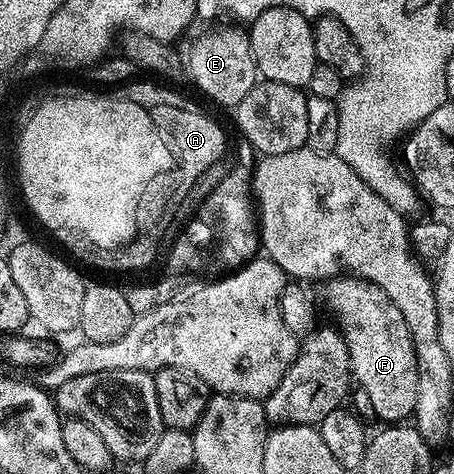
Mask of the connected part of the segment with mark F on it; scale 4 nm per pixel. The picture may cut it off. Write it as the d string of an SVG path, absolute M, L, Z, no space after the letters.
M336 276L332 277L327 282L327 298L331 301L331 306L335 309L335 314L339 317L339 323L337 323L338 329L341 331L343 338L347 341L347 347L349 348L349 360L351 361L351 372L354 381L358 385L365 388L365 392L369 392L369 400L373 400L373 412L375 418L378 421L383 421L383 424L403 424L408 421L414 415L415 412L415 401L419 396L419 367L415 365L415 349L413 348L413 340L411 339L411 333L409 328L405 324L405 316L401 316L401 312L393 314L393 318L387 318L387 322L391 324L383 324L385 316L391 316L389 310L383 310L383 308L377 308L373 300L359 300L359 292L363 290L363 285L367 282L366 279L356 276Z

